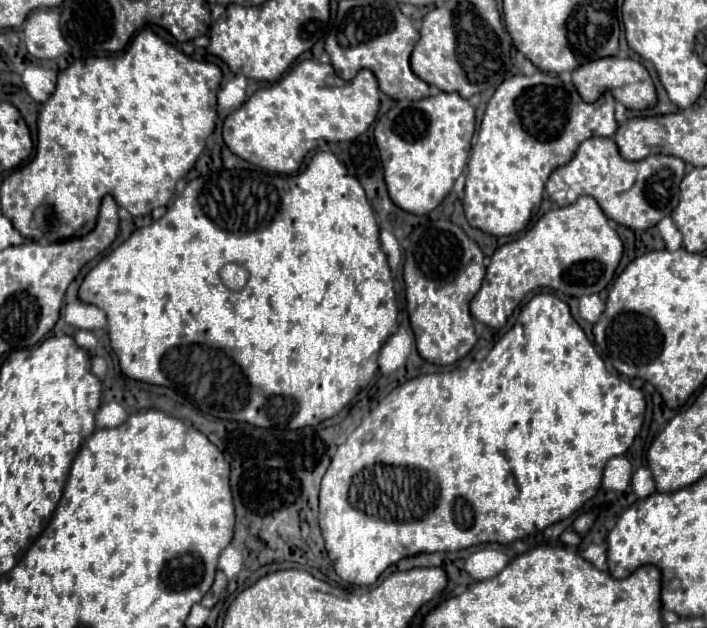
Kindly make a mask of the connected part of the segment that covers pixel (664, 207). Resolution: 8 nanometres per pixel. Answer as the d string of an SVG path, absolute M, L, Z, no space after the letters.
M590 137L578 145L572 159L554 169L546 192L560 207L574 203L582 195L590 195L598 201L602 211L616 223L630 229L654 227L662 217L670 215L678 205L680 181L686 165L674 155L650 155L640 161L626 161L620 157L618 147L608 137Z

